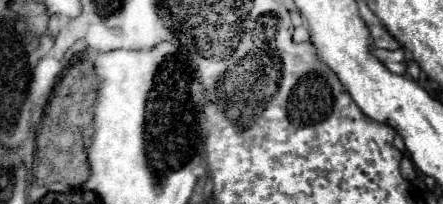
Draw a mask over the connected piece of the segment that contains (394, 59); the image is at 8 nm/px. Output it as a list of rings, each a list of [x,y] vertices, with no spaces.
[[[376,48],[374,50],[374,56],[384,62],[384,66],[394,72],[394,74],[406,74],[406,58],[404,58],[404,50],[398,48],[398,50],[380,50]]]

